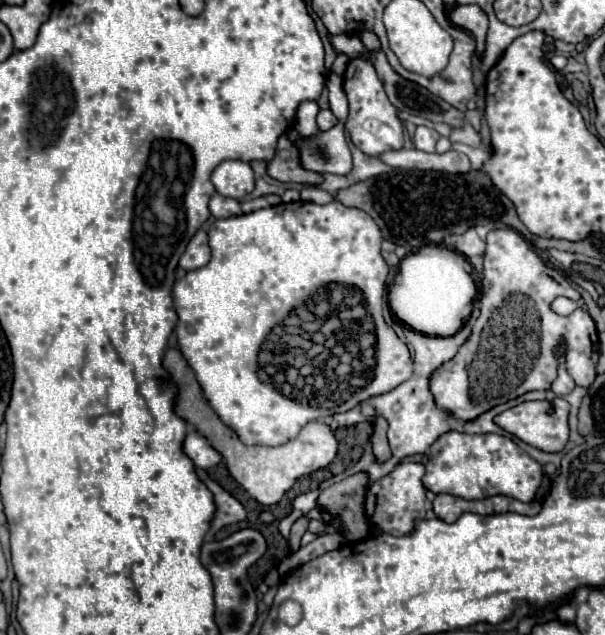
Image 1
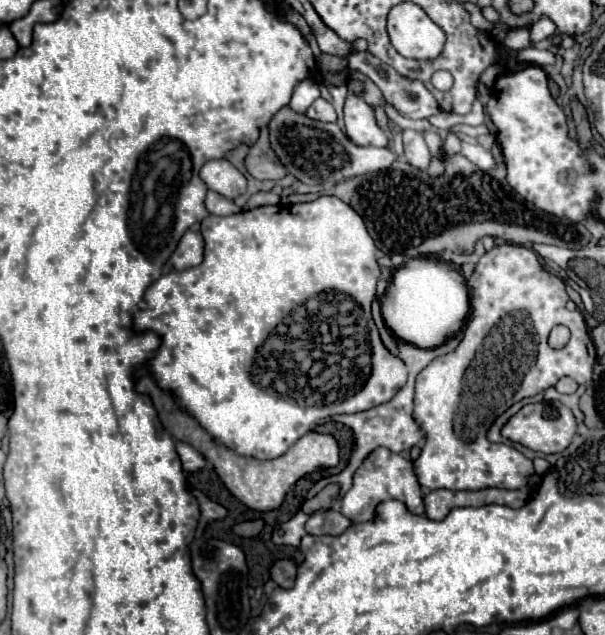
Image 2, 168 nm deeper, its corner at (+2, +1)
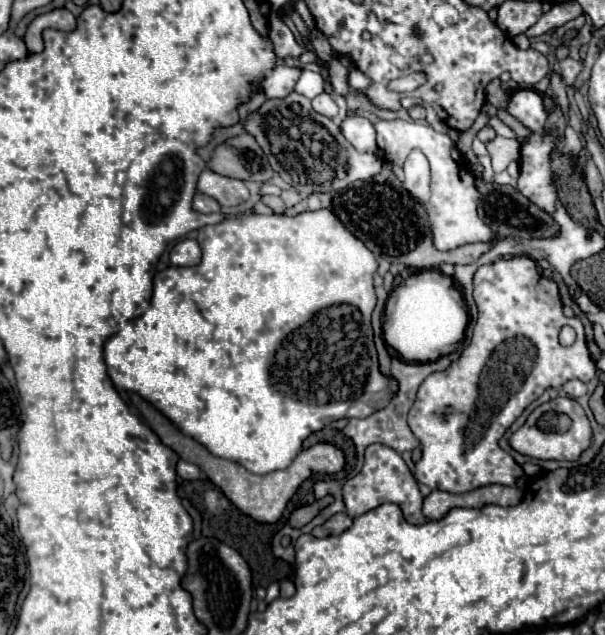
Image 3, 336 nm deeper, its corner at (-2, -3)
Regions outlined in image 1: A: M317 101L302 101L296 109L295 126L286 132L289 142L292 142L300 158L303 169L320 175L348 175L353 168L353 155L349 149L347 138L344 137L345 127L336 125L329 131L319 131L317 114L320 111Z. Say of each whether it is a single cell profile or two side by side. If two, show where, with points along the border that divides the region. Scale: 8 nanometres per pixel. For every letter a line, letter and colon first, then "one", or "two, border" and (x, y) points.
A: two, border (293, 127), (300, 135), (309, 135), (318, 131)

